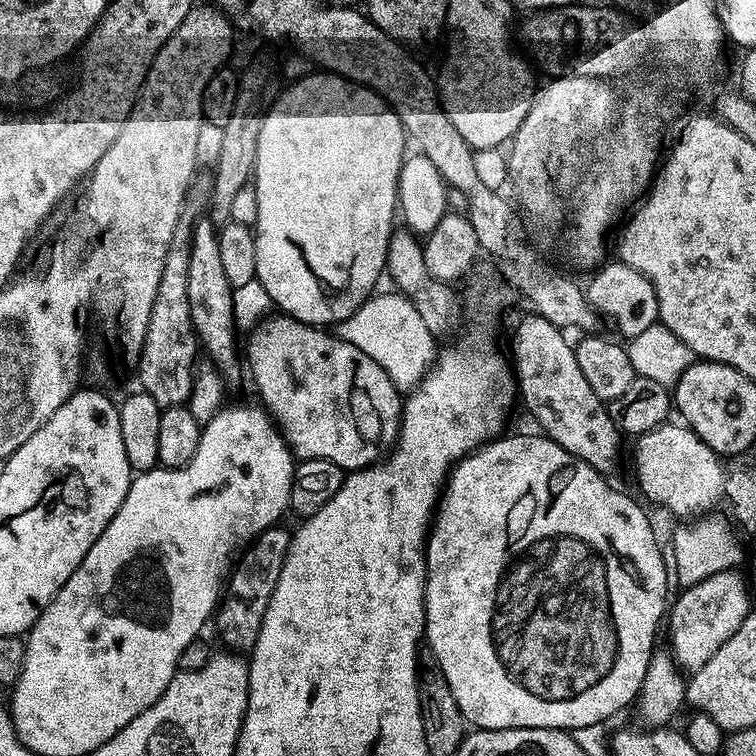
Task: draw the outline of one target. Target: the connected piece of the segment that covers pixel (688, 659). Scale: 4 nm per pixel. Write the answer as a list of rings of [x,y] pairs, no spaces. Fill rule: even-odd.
[[[736,570],[719,572],[694,586],[684,588],[681,591],[681,596],[676,601],[674,601],[675,599],[671,601],[670,611],[666,616],[668,640],[672,643],[670,648],[678,661],[679,667],[685,673],[697,672],[706,662],[710,662],[710,658],[714,658],[714,650],[718,650],[718,646],[722,646],[722,642],[726,642],[726,638],[730,638],[730,634],[734,634],[734,630],[738,630],[738,626],[742,626],[742,622],[747,618],[750,611],[750,605],[748,605],[750,584],[743,575],[740,577],[740,574]]]

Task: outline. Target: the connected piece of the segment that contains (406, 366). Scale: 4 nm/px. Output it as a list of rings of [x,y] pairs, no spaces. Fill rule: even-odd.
[[[391,291],[369,296],[361,308],[338,325],[338,336],[350,346],[358,346],[366,358],[374,358],[397,390],[411,390],[432,367],[438,355],[438,340],[426,330],[426,322],[414,310],[414,302],[401,296],[399,291]]]

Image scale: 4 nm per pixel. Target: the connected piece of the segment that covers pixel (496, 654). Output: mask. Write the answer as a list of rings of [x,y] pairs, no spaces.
[[[543,434],[536,436],[508,436],[501,435],[480,445],[475,452],[459,460],[452,471],[446,477],[446,483],[442,489],[442,495],[436,505],[434,519],[428,530],[428,543],[424,557],[426,558],[426,570],[428,577],[424,579],[424,636],[427,647],[431,648],[434,658],[438,658],[438,666],[442,674],[446,674],[446,682],[450,682],[450,691],[454,693],[454,702],[458,702],[458,710],[462,710],[465,721],[469,725],[481,728],[559,728],[561,730],[576,730],[572,728],[588,728],[591,724],[600,724],[603,720],[611,718],[615,712],[620,712],[628,703],[635,701],[640,694],[640,687],[646,678],[649,658],[654,651],[652,643],[656,640],[656,627],[661,627],[666,616],[666,601],[668,596],[668,576],[670,580],[670,568],[666,563],[666,552],[660,549],[656,541],[656,532],[648,521],[648,516],[627,496],[616,488],[607,484],[605,477],[591,468],[586,462],[582,462],[574,454],[562,450],[554,441],[549,440]]]

